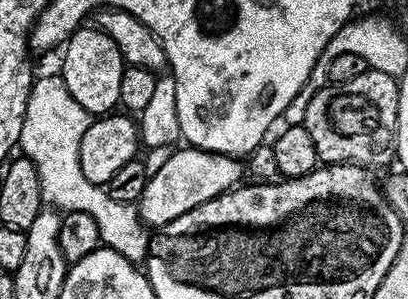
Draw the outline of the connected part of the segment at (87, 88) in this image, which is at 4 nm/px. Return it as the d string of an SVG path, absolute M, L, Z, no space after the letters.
M80 27L67 38L63 53L63 70L61 76L65 87L69 87L69 95L85 107L85 111L92 115L107 115L111 108L119 105L121 95L121 75L125 62L117 43L109 39L98 27Z

